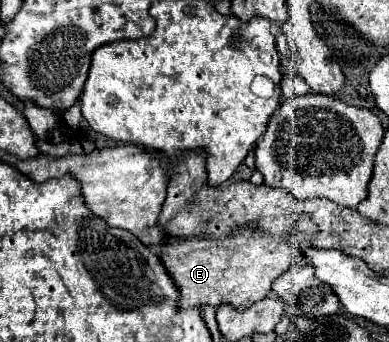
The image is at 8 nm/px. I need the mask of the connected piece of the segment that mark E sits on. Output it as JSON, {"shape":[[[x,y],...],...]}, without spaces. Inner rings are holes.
{"shape":[[[308,217],[298,221],[298,229],[298,235],[266,237],[266,233],[246,227],[222,241],[206,241],[204,237],[190,237],[190,241],[168,241],[160,249],[158,257],[180,291],[178,307],[202,309],[204,305],[232,305],[238,311],[246,311],[252,303],[270,293],[276,277],[280,277],[290,265],[298,265],[298,247],[310,245],[308,241],[316,233],[314,223]]]}

